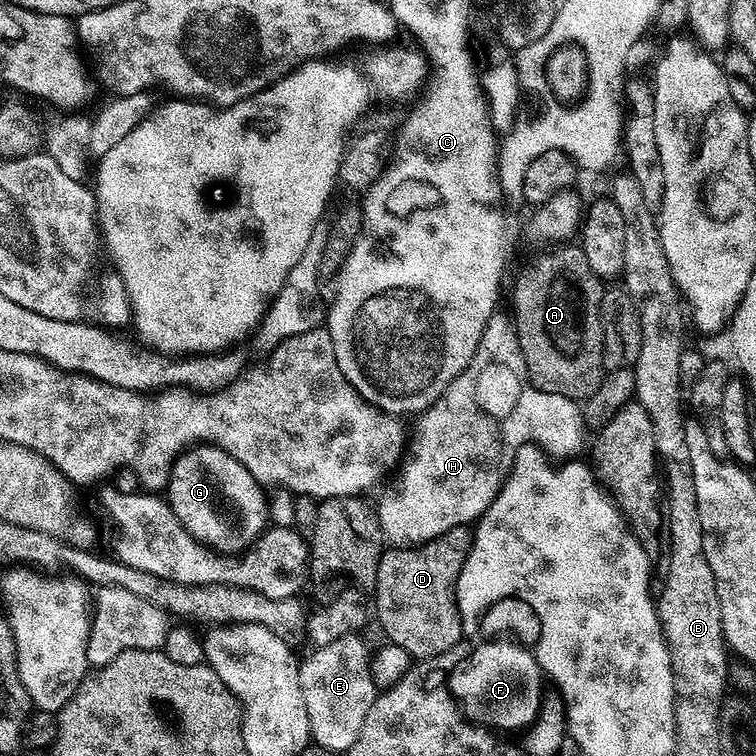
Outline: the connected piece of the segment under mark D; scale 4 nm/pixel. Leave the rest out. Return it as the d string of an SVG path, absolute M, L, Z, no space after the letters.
M454 526L454 530L446 530L446 534L442 534L433 540L427 540L424 544L415 546L392 546L389 547L383 554L380 555L378 562L378 578L374 595L376 595L376 608L374 604L374 616L380 619L380 628L388 635L386 638L388 644L397 644L402 650L406 650L406 654L413 661L416 660L432 660L435 656L444 656L456 643L459 642L460 636L465 635L464 627L460 625L460 611L456 605L456 583L458 582L458 574L462 574L462 566L464 560L468 557L468 551L472 545L473 529L468 526Z

